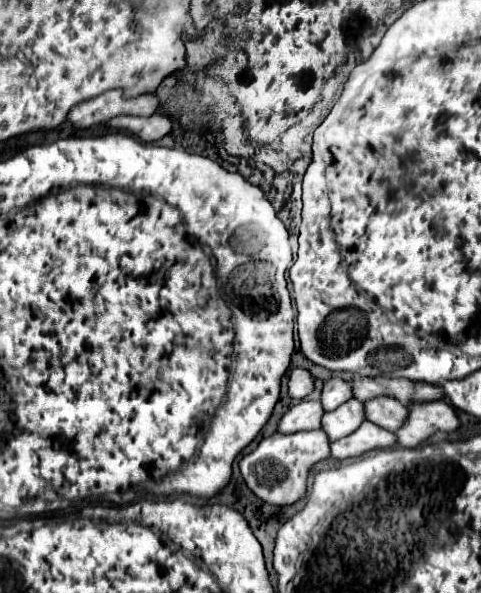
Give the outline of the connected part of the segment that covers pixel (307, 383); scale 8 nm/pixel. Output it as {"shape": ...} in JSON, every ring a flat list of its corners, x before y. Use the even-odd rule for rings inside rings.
{"shape":[[292,369,290,371,290,377,288,377,288,395,294,401,304,399,312,389,314,389,314,381,312,381,312,375,306,369]]}

